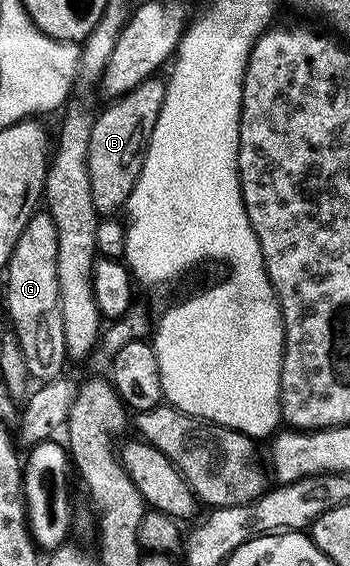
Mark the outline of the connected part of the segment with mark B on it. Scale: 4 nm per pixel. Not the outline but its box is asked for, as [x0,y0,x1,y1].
[88,77,166,217]

